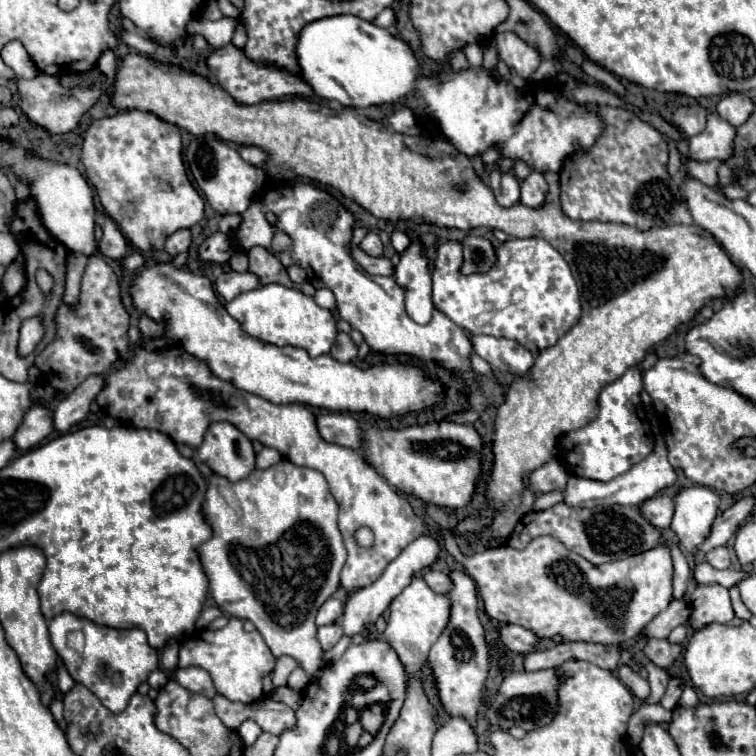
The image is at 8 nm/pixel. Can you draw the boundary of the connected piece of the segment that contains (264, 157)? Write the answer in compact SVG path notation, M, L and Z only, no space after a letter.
M242 145L242 147L240 147L240 155L242 155L242 159L244 159L246 163L250 163L250 165L254 165L254 167L264 167L266 161L268 161L268 153L262 151L260 147L254 147L254 145L250 145L250 147Z

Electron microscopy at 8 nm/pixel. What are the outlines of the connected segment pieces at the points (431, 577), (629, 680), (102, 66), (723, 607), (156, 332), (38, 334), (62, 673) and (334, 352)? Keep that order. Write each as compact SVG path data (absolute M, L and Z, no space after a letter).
M426 571L422 577L424 577L424 581L430 585L430 589L436 591L436 593L448 593L448 591L452 589L452 579L450 579L446 573Z
M622 665L622 667L618 667L618 675L620 675L620 679L628 685L628 689L638 697L638 699L646 699L648 697L648 693L650 693L650 685L648 685L648 681L646 679L642 679L630 665Z
M112 50L105 51L98 60L99 65L97 67L103 72L109 79L115 76L117 59Z
M698 585L690 597L692 613L688 625L692 629L706 627L708 623L728 623L734 617L728 589L722 585Z
M140 317L140 331L146 337L162 337L164 335L164 325L150 321L148 317Z
M38 317L26 319L20 327L20 353L28 355L30 351L34 351L34 347L42 339L42 335L44 335L44 327L42 327L40 319Z
M58 663L56 673L58 673L58 687L60 687L60 691L68 693L72 689L72 685L74 685L74 679L68 675L68 671L66 671L66 667L62 663Z
M338 333L338 335L336 335L336 341L334 341L332 349L330 349L330 355L332 355L336 361L340 361L340 363L350 363L350 361L356 357L356 353L358 353L358 349L356 349L356 345L352 343L350 335L348 335L348 333Z

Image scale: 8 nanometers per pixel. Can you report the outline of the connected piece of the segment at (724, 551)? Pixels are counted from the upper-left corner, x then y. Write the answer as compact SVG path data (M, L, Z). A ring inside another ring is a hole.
M716 547L716 549L708 551L706 561L714 569L728 569L730 567L730 551L728 551L728 547Z

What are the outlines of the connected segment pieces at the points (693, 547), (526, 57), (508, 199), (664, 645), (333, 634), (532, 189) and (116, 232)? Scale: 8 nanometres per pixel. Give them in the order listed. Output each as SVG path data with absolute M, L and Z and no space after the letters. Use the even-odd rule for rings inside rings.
M688 487L682 489L676 497L676 509L670 529L678 535L680 545L692 553L698 555L700 543L710 535L712 523L718 513L720 497L716 491L708 487Z
M498 33L496 45L498 45L500 59L508 67L514 67L518 71L518 75L524 79L528 79L538 69L538 65L542 61L538 49L528 45L516 33Z
M498 169L490 173L490 189L494 191L494 197L498 205L502 207L514 207L520 203L520 183L512 173L502 175Z
M648 639L644 647L644 655L650 663L660 669L670 669L680 657L682 647L678 643L670 643L668 639Z
M332 623L332 625L324 625L324 627L320 627L318 633L316 633L316 639L318 639L322 651L328 651L328 649L332 649L332 647L340 641L342 635L344 635L342 627L340 627L338 623Z
M532 171L528 179L522 181L522 203L526 207L542 207L546 201L548 193L548 183L544 181L542 173Z
M104 219L102 231L104 231L104 235L102 235L102 241L98 243L100 253L108 259L120 261L126 255L126 249L128 249L126 237L120 233L120 229L116 227L116 223L112 219Z

